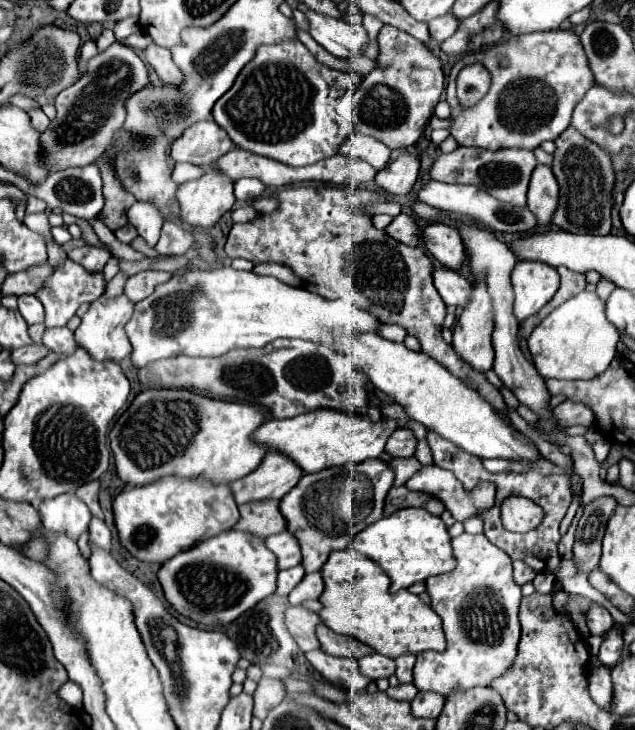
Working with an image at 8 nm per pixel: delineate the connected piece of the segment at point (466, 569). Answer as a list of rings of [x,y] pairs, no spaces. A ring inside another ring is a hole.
[[[461,533],[451,541],[457,557],[453,573],[429,577],[427,593],[431,607],[443,619],[447,649],[443,653],[427,651],[417,655],[413,685],[419,691],[435,691],[447,697],[455,689],[491,685],[515,659],[521,635],[517,617],[521,587],[513,579],[513,563],[503,549],[497,549],[485,535]]]

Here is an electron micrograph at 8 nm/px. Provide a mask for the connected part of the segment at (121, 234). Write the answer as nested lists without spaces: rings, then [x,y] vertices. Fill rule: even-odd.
[[[125,225],[121,229],[115,231],[115,237],[121,241],[121,243],[131,243],[135,237],[137,237],[137,229],[133,225]]]

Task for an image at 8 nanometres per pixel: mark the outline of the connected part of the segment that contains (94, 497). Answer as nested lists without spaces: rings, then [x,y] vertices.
[[[99,481],[87,483],[81,489],[77,489],[77,497],[81,497],[85,501],[85,505],[89,507],[89,511],[91,511],[93,517],[101,517],[103,519],[103,511],[99,507],[99,489],[101,489]]]

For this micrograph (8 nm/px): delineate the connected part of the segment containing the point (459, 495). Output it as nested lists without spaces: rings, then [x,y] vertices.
[[[437,465],[421,467],[419,473],[415,473],[407,481],[407,489],[429,493],[431,497],[439,499],[445,509],[457,519],[463,521],[471,515],[477,515],[483,509],[489,509],[495,503],[495,487],[493,483],[485,483],[485,495],[483,499],[473,493],[465,493],[461,483],[453,477],[453,473],[447,473],[445,469]]]

